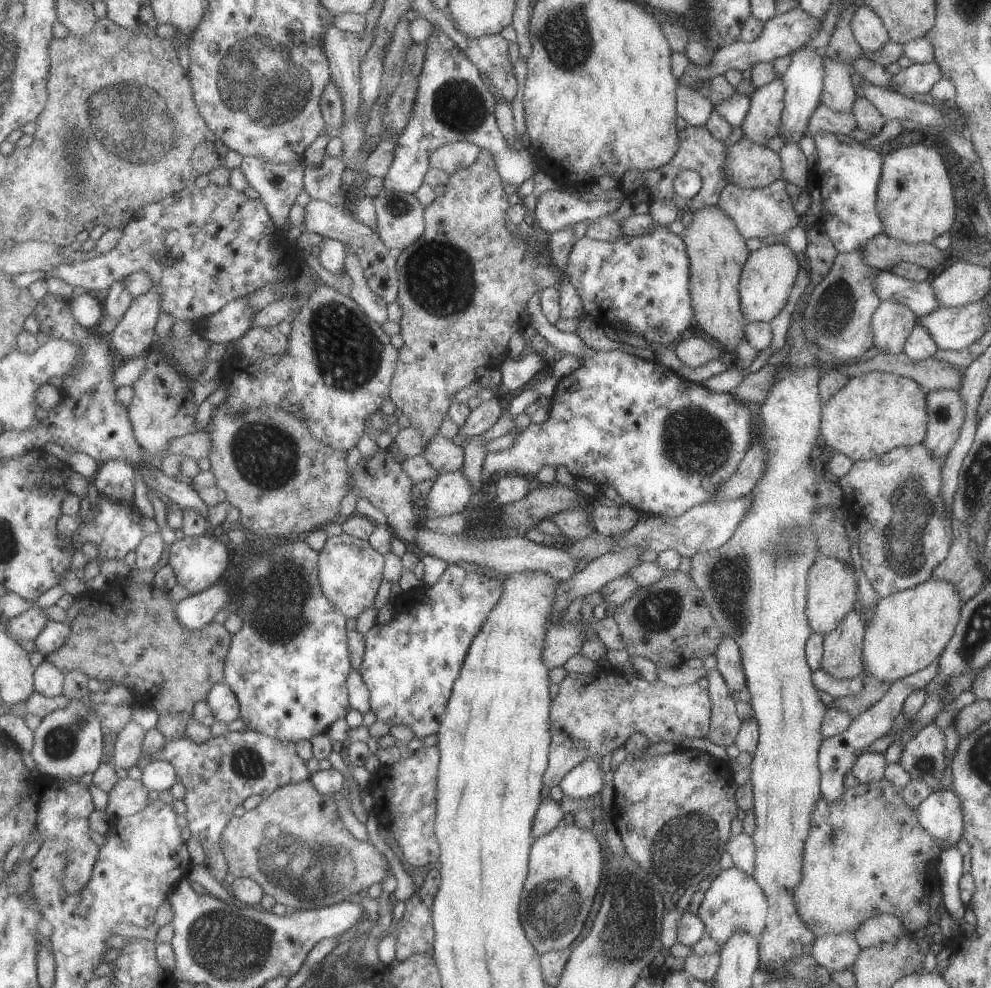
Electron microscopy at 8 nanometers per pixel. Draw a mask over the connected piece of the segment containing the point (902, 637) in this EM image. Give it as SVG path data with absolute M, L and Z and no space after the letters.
M927 580L914 588L878 600L874 618L865 625L864 672L882 682L894 682L928 668L944 652L960 618L960 592L946 580Z

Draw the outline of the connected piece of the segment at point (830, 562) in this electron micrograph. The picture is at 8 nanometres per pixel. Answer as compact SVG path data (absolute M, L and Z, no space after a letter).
M820 556L808 572L808 598L806 602L806 618L812 633L826 636L830 634L850 610L855 610L858 594L858 581L854 567L850 568L842 560Z

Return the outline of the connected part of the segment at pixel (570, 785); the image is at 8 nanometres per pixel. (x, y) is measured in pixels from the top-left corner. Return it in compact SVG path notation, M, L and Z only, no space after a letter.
M586 758L563 780L561 788L570 799L586 798L588 796L594 799L594 794L599 794L600 790L604 788L604 770L600 766L600 758Z

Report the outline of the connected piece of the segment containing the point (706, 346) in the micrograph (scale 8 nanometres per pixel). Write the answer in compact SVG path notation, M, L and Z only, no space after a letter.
M694 336L680 340L673 350L678 358L691 368L698 368L698 366L704 366L712 360L719 359L723 352L722 346L718 346L717 343L711 343L706 338Z

